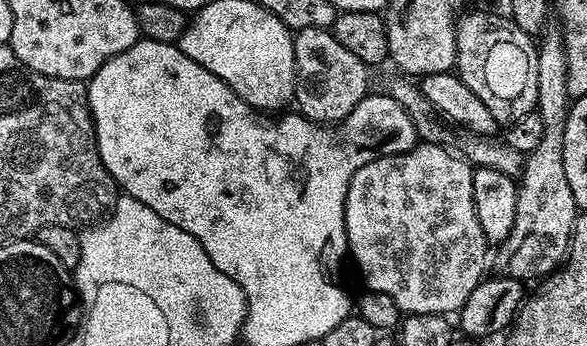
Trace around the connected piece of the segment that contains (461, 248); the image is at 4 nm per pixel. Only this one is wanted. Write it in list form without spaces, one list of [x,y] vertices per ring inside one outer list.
[[[419,142],[412,150],[404,154],[395,156],[381,156],[368,166],[360,166],[356,174],[352,174],[352,182],[348,186],[348,198],[344,202],[344,218],[346,219],[346,247],[349,259],[354,259],[354,264],[358,267],[358,272],[362,275],[365,287],[372,292],[383,292],[396,302],[396,306],[403,314],[456,314],[468,302],[468,294],[476,290],[476,286],[484,279],[485,268],[488,268],[488,245],[484,238],[484,230],[480,230],[480,218],[476,218],[476,206],[474,205],[474,195],[472,194],[472,178],[474,168],[467,160],[454,155],[453,152],[444,150],[435,144]]]

